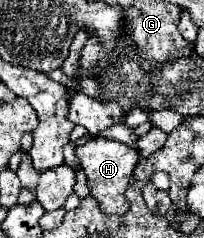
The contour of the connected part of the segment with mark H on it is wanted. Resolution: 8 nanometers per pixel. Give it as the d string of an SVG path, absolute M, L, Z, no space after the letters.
M93 138L87 144L79 146L75 150L81 168L87 174L87 184L91 190L91 196L99 202L101 212L107 214L123 214L127 212L129 204L125 200L125 190L131 182L131 174L135 164L139 162L139 152L137 148L131 148L127 144L121 144L117 140L109 140L109 138Z

